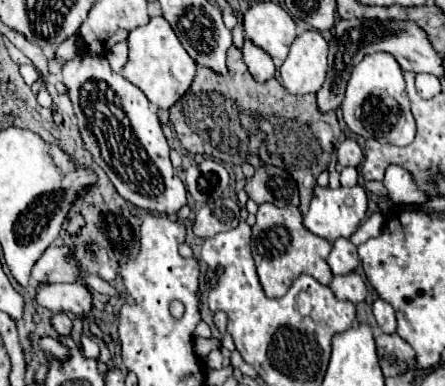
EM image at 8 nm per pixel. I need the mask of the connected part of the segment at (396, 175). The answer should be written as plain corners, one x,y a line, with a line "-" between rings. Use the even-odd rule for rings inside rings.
389,165
383,177
383,185
387,187
389,199
393,203
425,203
429,201
429,195
415,183
413,175
401,167
401,165

